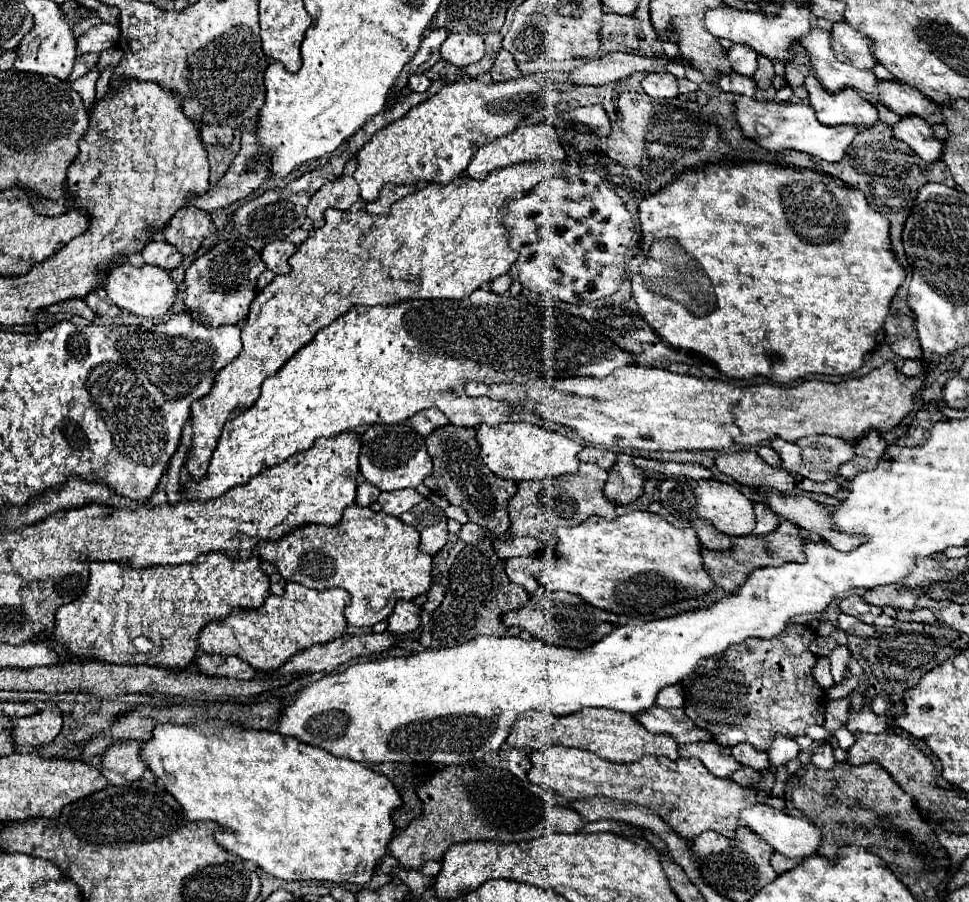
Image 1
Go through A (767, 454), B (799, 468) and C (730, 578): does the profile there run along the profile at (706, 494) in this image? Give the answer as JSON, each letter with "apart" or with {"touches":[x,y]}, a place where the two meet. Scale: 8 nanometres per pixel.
{"A":"apart","B":"apart","C":{"touches":[741,535]}}

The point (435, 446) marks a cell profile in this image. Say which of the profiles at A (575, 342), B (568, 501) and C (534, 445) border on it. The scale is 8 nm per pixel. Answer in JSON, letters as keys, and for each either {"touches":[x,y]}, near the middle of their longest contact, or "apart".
{"A":{"touches":[464,425]},"B":{"touches":[506,509]},"C":{"touches":[486,464]}}

